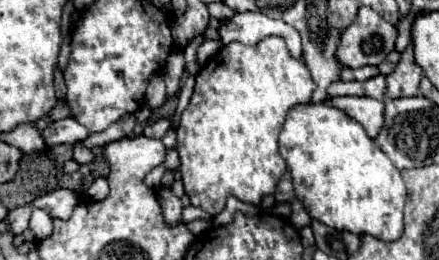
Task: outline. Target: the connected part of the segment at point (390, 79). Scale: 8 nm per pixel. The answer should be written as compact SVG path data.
M412 45L402 53L396 69L386 77L386 97L412 97L418 95L418 85L422 79L422 69L414 61Z

